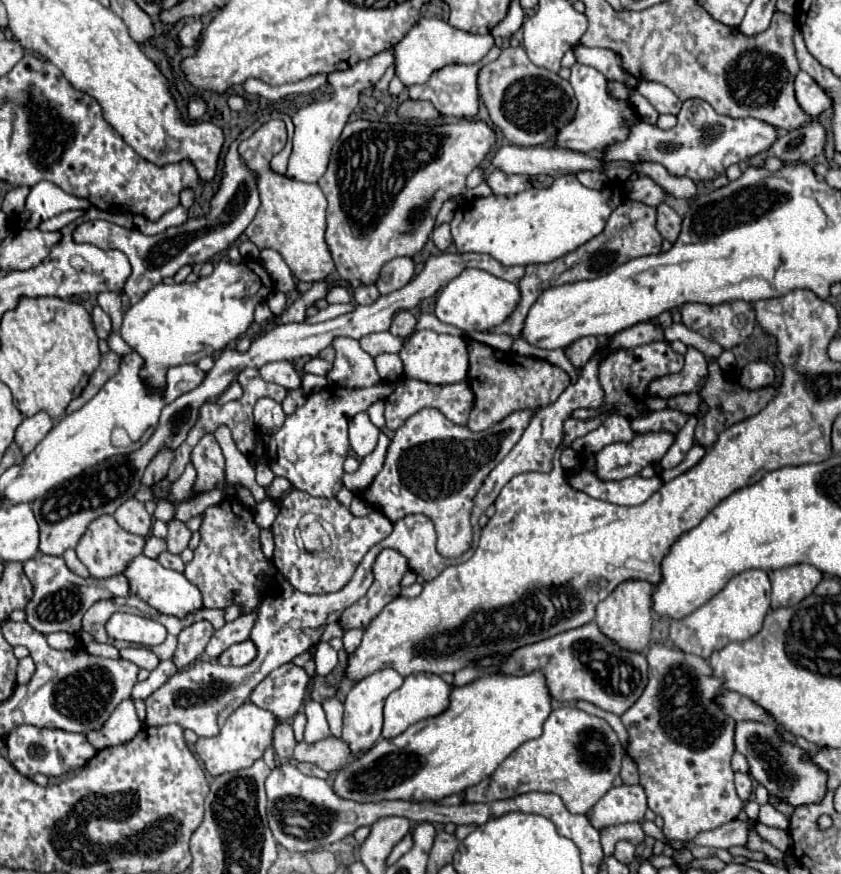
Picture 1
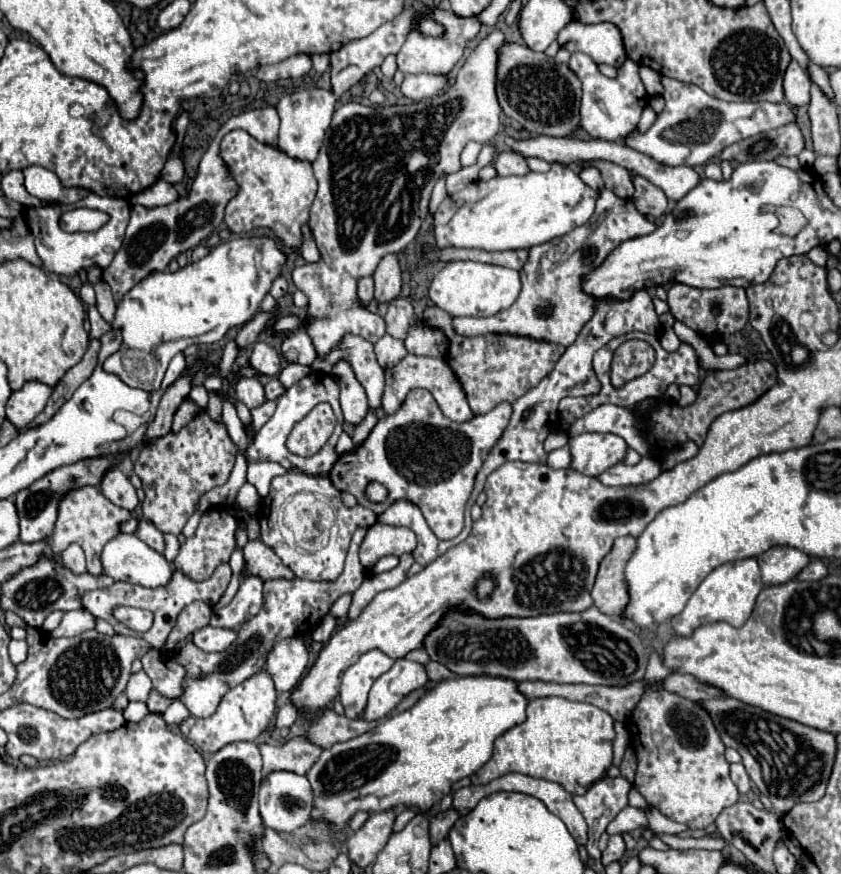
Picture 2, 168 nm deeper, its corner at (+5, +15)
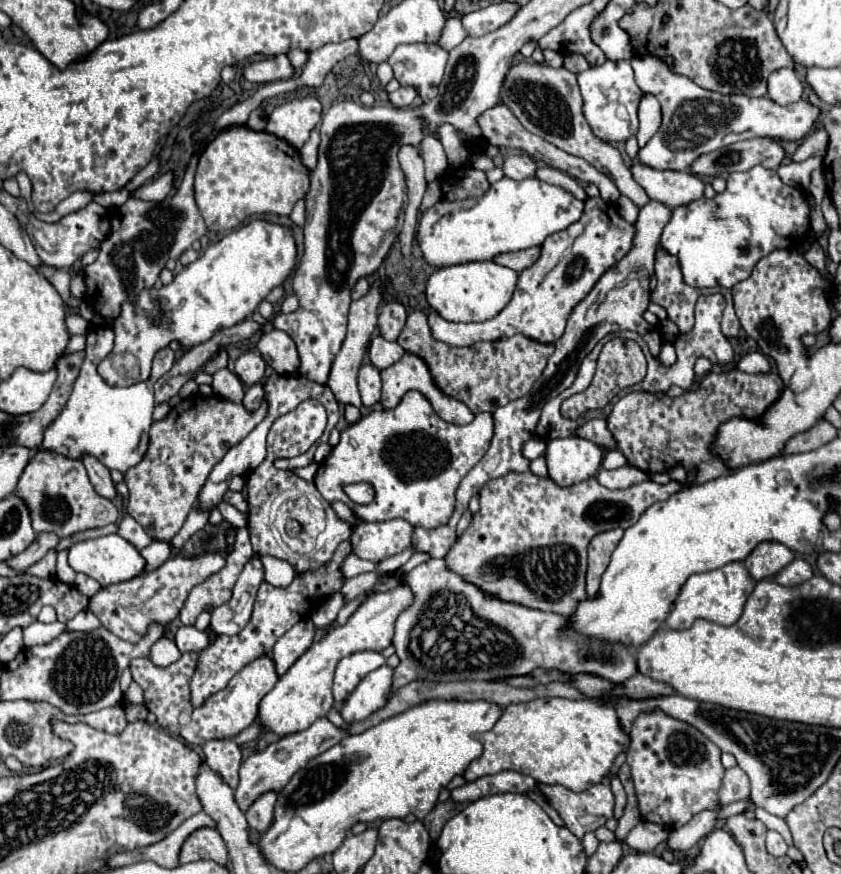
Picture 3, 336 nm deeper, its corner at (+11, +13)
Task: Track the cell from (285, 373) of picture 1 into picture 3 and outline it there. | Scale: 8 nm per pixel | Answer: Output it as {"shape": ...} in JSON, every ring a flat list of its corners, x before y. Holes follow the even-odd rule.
{"shape":[[248,351,248,353,240,355,238,361,234,363,234,373,248,387,262,381,264,371,266,371,266,363,264,363,264,359,260,357,258,351]]}

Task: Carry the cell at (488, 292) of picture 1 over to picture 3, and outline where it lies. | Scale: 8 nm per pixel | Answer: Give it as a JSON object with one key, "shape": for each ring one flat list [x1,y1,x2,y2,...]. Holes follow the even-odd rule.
{"shape":[[494,261,462,263,434,271,426,283,426,299,430,307,446,321,486,321,498,315,516,289,518,273]]}

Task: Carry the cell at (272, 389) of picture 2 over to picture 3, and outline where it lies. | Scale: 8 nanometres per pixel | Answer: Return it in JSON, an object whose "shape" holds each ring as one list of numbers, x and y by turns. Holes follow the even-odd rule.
{"shape":[[260,383,252,385,252,387,246,391,244,399,242,399,242,405,244,405,244,409,246,409,246,411,256,411,256,409,260,407,260,403,262,403,262,397,264,397,262,385,260,385]]}

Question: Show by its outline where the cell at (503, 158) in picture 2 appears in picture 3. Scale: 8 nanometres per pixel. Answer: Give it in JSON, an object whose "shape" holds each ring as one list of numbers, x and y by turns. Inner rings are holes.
{"shape":[[512,155,504,161,502,165,504,175,510,179,528,179,528,177,536,177,536,169,538,165,534,163,534,159,530,159,528,155]]}

